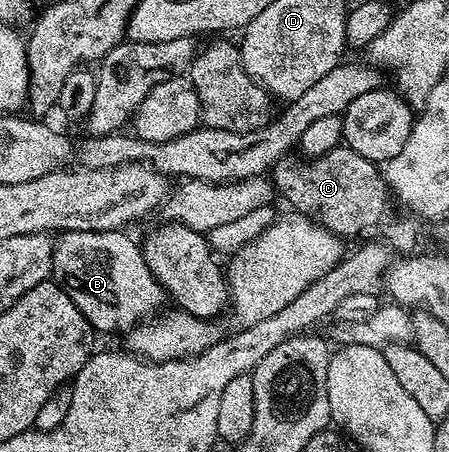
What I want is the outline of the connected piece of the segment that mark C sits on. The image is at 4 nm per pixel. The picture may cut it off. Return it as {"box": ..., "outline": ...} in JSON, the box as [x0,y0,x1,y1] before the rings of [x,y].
{"box":[271,144,391,240],"outline":[[[344,144],[331,148],[318,158],[302,160],[300,157],[286,156],[273,165],[271,181],[276,193],[281,194],[290,202],[292,209],[299,214],[308,214],[310,218],[327,227],[332,234],[342,240],[348,238],[361,238],[357,240],[373,240],[378,237],[380,230],[389,226],[389,202],[391,191],[385,183],[384,173],[379,169],[378,163],[359,156],[351,147]]]}

